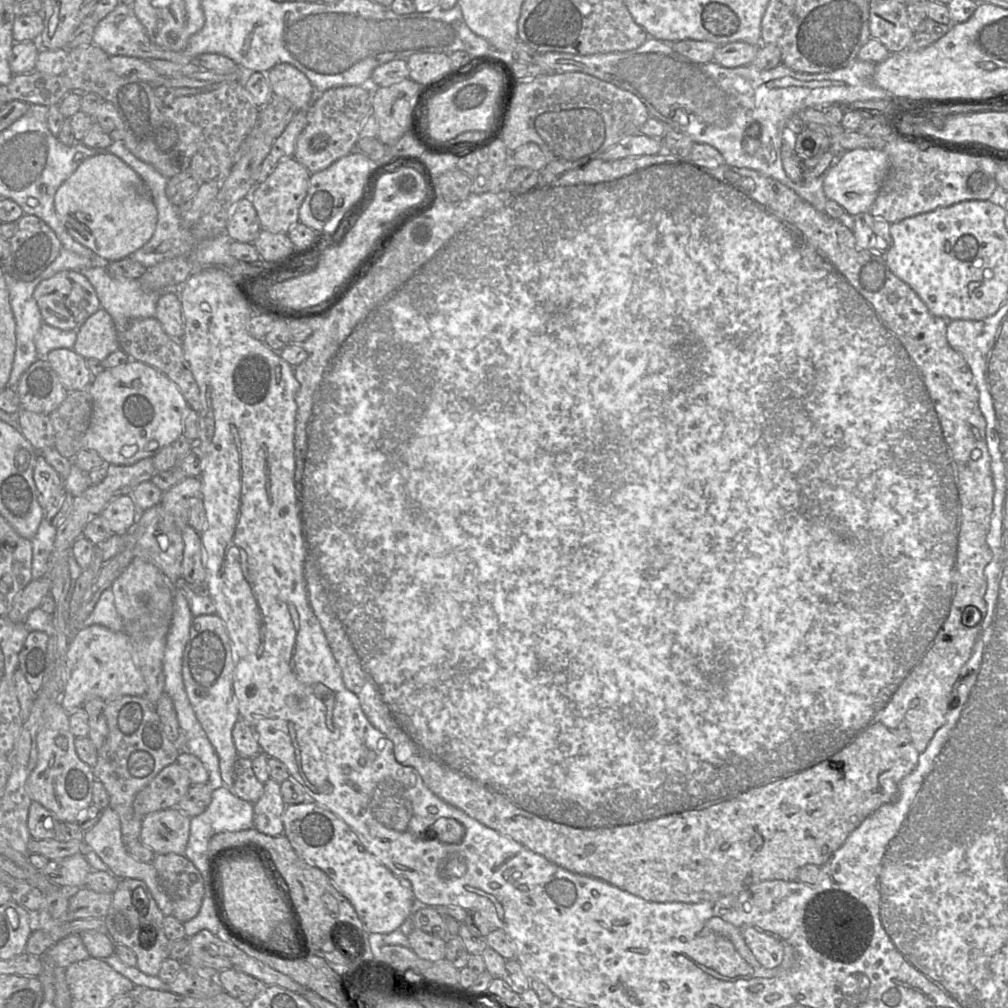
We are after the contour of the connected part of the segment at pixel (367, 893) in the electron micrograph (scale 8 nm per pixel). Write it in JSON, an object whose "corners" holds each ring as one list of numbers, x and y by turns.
{"corners":[[310,800,286,805,283,823,283,835,292,847,309,865,328,875,352,904,368,932,391,933,411,917,417,906,425,906,419,905,412,889,401,885,397,876,367,851,358,835,328,809]]}

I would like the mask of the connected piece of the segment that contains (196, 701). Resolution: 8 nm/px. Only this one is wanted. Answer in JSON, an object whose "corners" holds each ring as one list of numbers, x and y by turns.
{"corners":[[217,614,193,617,189,630,189,638,182,657,183,682,196,718,216,750,224,786,230,789,234,782,234,765,239,757,232,737,233,727,240,719,233,691,234,673,235,653,224,621]]}

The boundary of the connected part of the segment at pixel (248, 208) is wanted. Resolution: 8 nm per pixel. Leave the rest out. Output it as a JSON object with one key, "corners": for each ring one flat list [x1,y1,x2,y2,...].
{"corners":[[250,197,239,200,230,213,225,233,232,241,253,243,260,231,257,212]]}

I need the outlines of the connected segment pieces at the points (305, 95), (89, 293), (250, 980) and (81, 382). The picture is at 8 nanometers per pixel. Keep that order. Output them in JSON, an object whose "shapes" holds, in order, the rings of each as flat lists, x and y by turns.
{"shapes":[[[281,63,267,72,275,98,288,100,295,110,307,110,316,98,316,90,307,76,289,63]],[[65,270,43,280,36,287,34,298,43,322,64,331,77,331,101,307,94,287,80,271]],[[234,969,218,972,216,980,224,991,245,1004,250,1004,266,988,257,978]],[[54,349,48,353,46,360,68,393,87,388,94,377,87,367,86,359,73,349]]]}

